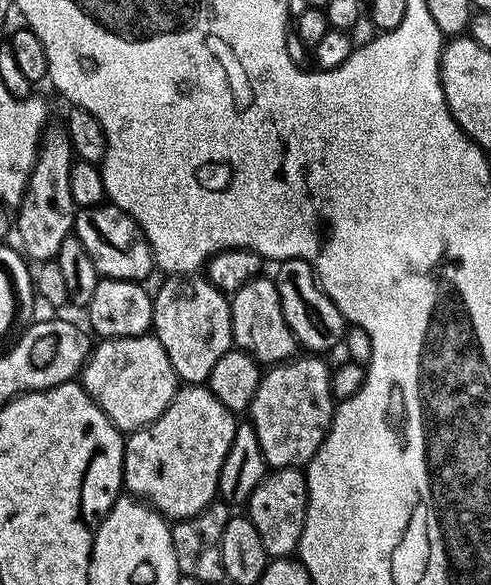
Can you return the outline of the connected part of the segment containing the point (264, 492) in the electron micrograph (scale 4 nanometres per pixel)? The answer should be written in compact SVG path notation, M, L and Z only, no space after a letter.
M296 467L271 470L266 478L260 481L260 485L256 485L244 511L252 525L256 525L256 533L260 533L260 541L270 559L293 556L300 545L308 513L308 485L305 474Z

